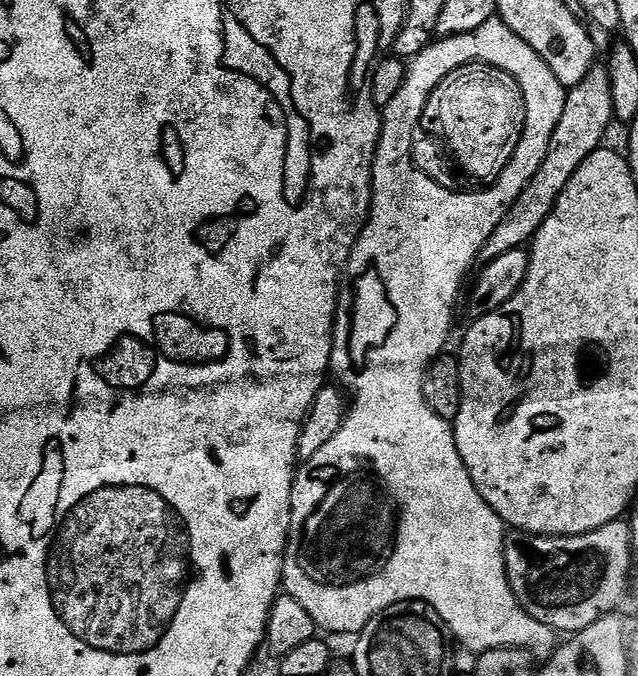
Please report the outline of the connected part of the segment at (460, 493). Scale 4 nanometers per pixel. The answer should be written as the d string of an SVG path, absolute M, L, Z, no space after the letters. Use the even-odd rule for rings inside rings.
M493 18L478 30L470 30L470 34L458 34L457 36L442 36L433 39L432 43L426 46L417 56L411 57L407 65L408 73L402 82L402 90L390 98L390 102L382 110L380 121L380 141L376 147L376 157L372 167L372 209L368 211L368 221L364 229L360 231L360 237L356 239L354 250L348 259L348 266L344 270L343 284L340 290L340 303L336 306L336 326L332 330L332 363L330 365L331 375L337 385L343 386L350 393L350 411L342 430L334 434L331 442L326 442L314 458L303 461L299 465L296 481L292 484L292 525L288 535L288 549L284 551L284 579L282 588L289 596L293 596L309 612L310 618L314 618L317 629L328 632L352 632L359 634L379 612L386 610L395 604L407 604L409 600L421 600L428 604L442 618L444 627L448 629L453 637L460 639L459 643L471 652L483 654L495 648L523 648L525 652L536 658L547 658L556 651L558 647L557 633L553 632L550 626L538 622L538 618L530 618L526 610L514 598L510 590L510 582L504 565L504 538L506 525L500 516L489 504L478 494L474 482L470 478L470 470L466 470L466 462L462 462L462 454L458 454L456 445L456 433L453 425L447 420L438 418L430 406L426 406L426 398L422 398L422 378L426 370L436 360L436 357L445 351L448 344L448 335L452 332L452 315L456 312L456 299L460 296L460 287L464 284L464 275L473 271L472 263L480 260L482 246L494 234L498 222L507 214L508 207L526 190L526 186L538 174L542 162L546 162L546 154L550 150L550 138L554 138L554 129L558 122L562 122L562 110L566 110L566 98L568 89L554 78L554 70L546 66L546 62L534 49L510 26L506 26L503 20ZM472 65L487 66L489 68L501 68L506 74L510 74L518 82L522 94L526 98L526 126L522 130L522 138L518 142L518 150L510 158L506 170L481 192L468 192L461 190L451 192L442 186L438 186L428 177L423 170L418 168L412 161L412 137L417 135L420 128L420 119L424 113L424 107L428 101L428 95L435 90L442 82L442 78L449 76L454 70L466 68Z

